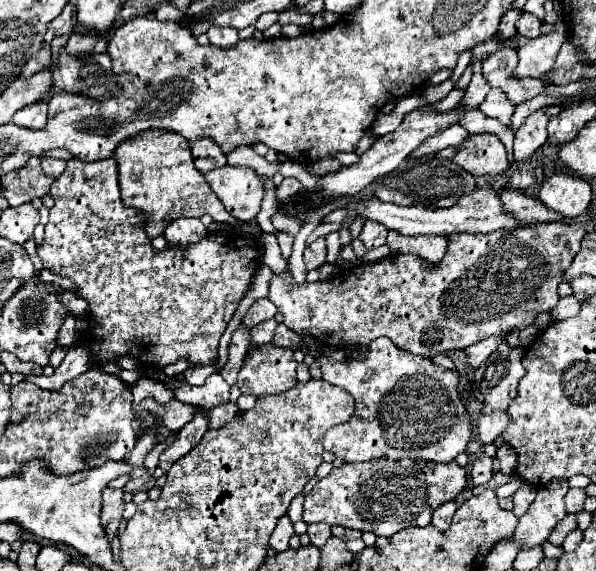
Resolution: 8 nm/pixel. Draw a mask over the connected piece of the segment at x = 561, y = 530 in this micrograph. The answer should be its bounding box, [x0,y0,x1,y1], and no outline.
[548,515,576,545]

